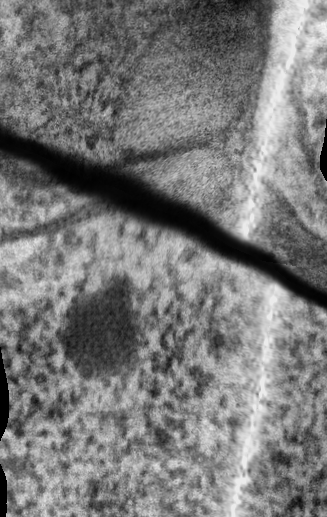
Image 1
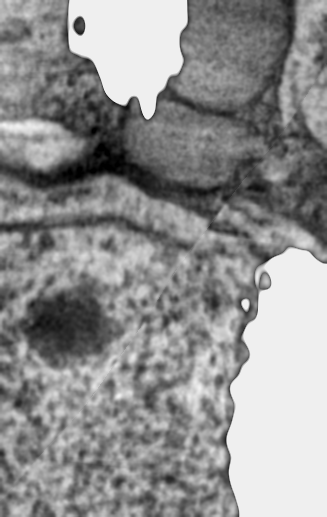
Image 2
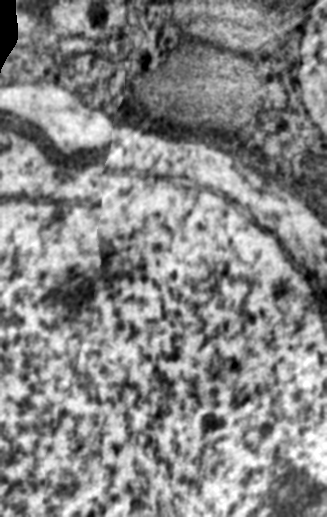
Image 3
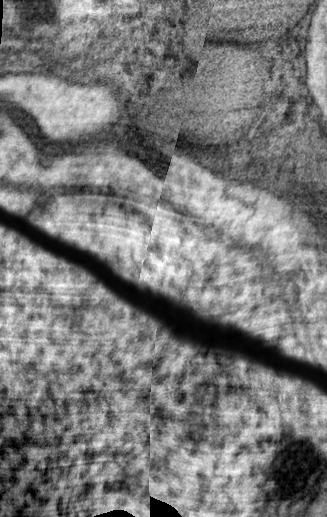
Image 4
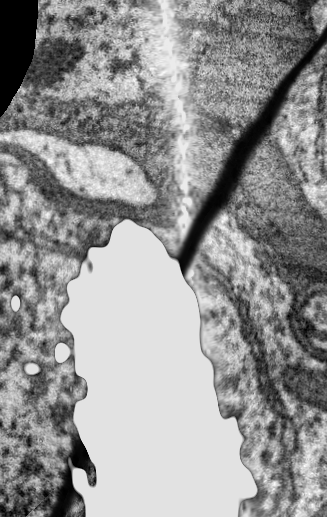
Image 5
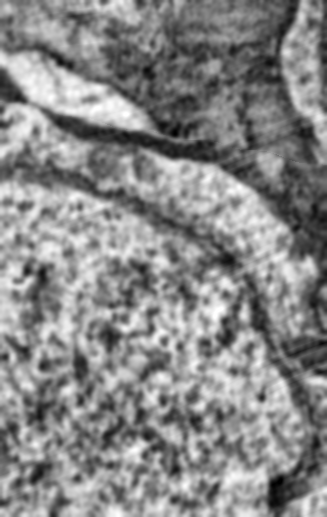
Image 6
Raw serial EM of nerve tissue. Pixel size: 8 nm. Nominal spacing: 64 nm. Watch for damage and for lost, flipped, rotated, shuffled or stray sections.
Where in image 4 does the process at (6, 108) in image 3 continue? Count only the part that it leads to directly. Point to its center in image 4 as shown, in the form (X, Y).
(67, 114)

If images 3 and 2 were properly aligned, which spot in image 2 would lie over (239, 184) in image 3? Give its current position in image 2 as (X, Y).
(236, 216)

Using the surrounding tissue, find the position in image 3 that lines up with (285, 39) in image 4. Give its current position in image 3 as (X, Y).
(273, 56)

